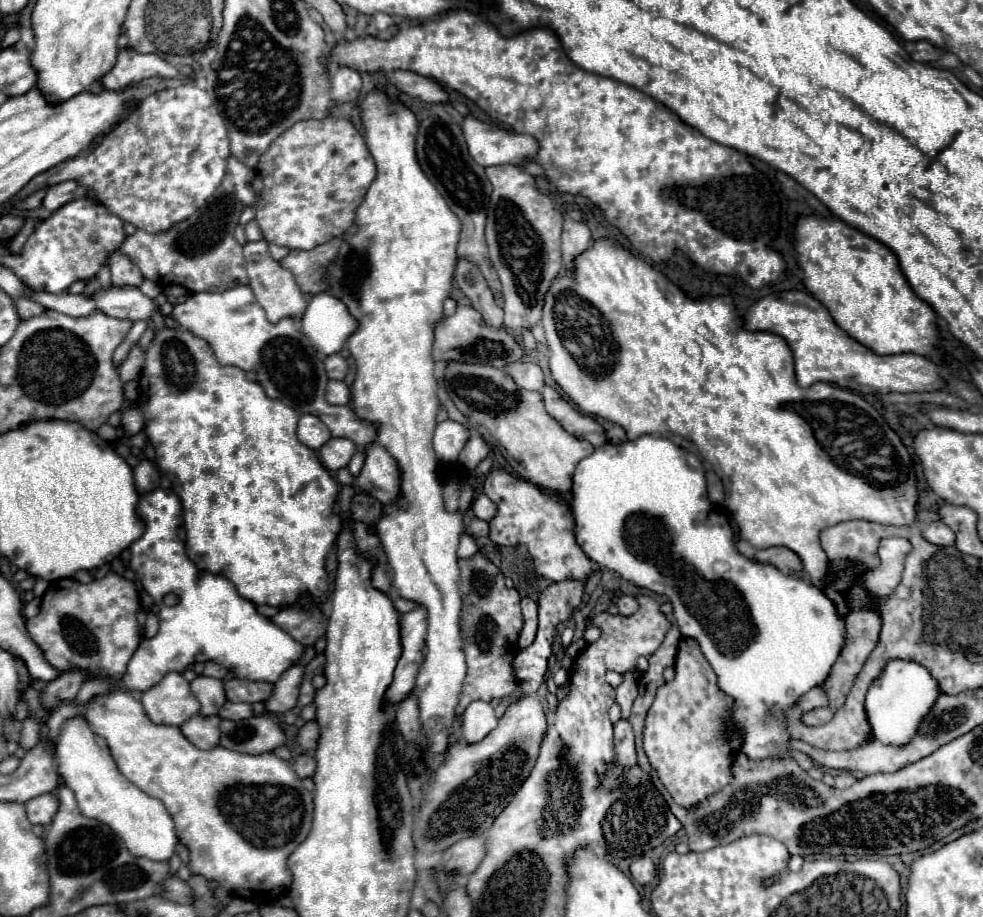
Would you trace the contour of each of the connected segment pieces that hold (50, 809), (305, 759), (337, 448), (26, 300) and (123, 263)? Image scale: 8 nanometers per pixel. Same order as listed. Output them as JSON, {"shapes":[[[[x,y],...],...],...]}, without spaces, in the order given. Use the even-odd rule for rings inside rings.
{"shapes":[[[[43,794],[25,804],[27,818],[31,824],[49,824],[53,820],[53,814],[57,814],[57,796],[55,794]]],[[[303,754],[293,762],[293,768],[299,778],[309,778],[315,774],[315,760],[309,754]]],[[[331,438],[325,446],[321,446],[319,456],[321,456],[323,464],[335,472],[349,464],[355,450],[357,450],[357,446],[349,438]]],[[[19,296],[19,298],[15,298],[15,306],[17,306],[17,312],[19,312],[19,316],[21,316],[23,320],[33,318],[33,316],[39,316],[39,314],[43,314],[43,312],[47,310],[45,306],[41,306],[39,302],[35,302],[35,300],[29,298],[29,296]]],[[[113,252],[109,256],[109,268],[113,276],[113,286],[141,286],[143,282],[141,270],[119,252]]]]}

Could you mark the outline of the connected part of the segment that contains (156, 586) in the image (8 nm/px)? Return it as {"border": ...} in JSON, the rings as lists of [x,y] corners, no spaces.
{"border":[[[157,488],[143,494],[137,504],[145,532],[129,546],[131,564],[141,586],[151,596],[163,596],[159,606],[159,632],[153,638],[141,640],[123,674],[127,690],[145,692],[169,672],[183,672],[195,662],[217,662],[229,668],[237,678],[257,682],[277,682],[279,676],[293,666],[303,648],[287,632],[271,620],[257,614],[255,604],[241,598],[225,576],[199,570],[185,554],[185,528],[181,500],[175,492]]]}

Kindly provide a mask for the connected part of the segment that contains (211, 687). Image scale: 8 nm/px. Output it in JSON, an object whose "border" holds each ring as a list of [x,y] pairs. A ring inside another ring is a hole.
{"border":[[[197,676],[191,682],[191,692],[201,702],[201,714],[203,716],[217,714],[219,708],[227,702],[225,690],[223,690],[223,680],[217,680],[217,678]]]}

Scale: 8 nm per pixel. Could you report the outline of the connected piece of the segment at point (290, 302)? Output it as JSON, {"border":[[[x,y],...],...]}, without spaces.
{"border":[[[247,242],[243,246],[243,254],[245,254],[245,262],[247,262],[247,274],[249,274],[249,286],[257,298],[257,302],[265,308],[269,322],[279,322],[281,318],[293,318],[293,320],[301,320],[305,308],[307,308],[307,296],[299,290],[293,274],[285,268],[279,266],[277,260],[273,260],[269,256],[267,250],[267,242]]]}

